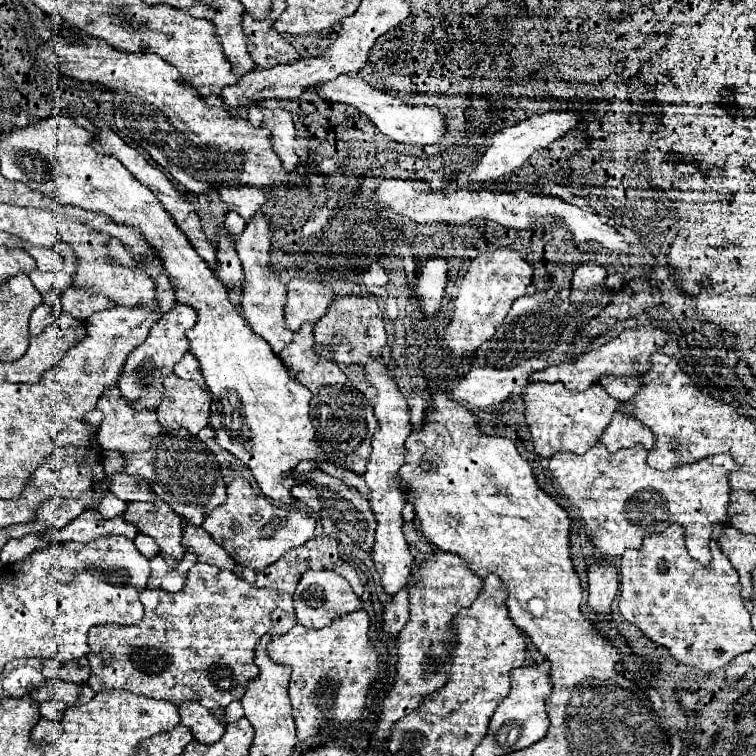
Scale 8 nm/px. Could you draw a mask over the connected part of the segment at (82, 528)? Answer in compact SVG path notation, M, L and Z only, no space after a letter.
M84 511L66 527L48 531L48 539L52 543L64 543L64 541L88 543L98 537L112 537L112 535L124 535L128 539L136 539L138 529L132 523L124 521L122 517L102 519L98 511Z

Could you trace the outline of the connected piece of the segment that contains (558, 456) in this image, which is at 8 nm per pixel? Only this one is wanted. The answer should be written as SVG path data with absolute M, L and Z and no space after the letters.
M598 441L584 455L554 453L550 457L550 473L578 509L598 561L620 557L626 549L640 549L646 535L660 533L670 523L680 523L684 527L686 547L690 547L690 557L708 565L712 559L708 547L712 525L726 523L726 507L730 501L726 473L736 469L732 455L708 455L670 471L656 471L646 465L646 453L640 443L610 453L604 443Z

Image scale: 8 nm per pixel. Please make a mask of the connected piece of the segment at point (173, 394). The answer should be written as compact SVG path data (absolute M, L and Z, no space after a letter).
M168 375L164 387L164 399L158 407L160 425L166 431L184 427L192 435L198 435L198 431L210 421L210 393L176 375Z

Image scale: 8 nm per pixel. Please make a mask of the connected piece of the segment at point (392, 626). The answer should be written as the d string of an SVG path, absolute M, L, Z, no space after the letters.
M404 585L404 589L400 589L392 601L388 603L388 607L384 609L384 629L388 635L396 637L400 633L400 629L406 625L408 621L408 609L410 609L410 589L412 585Z

